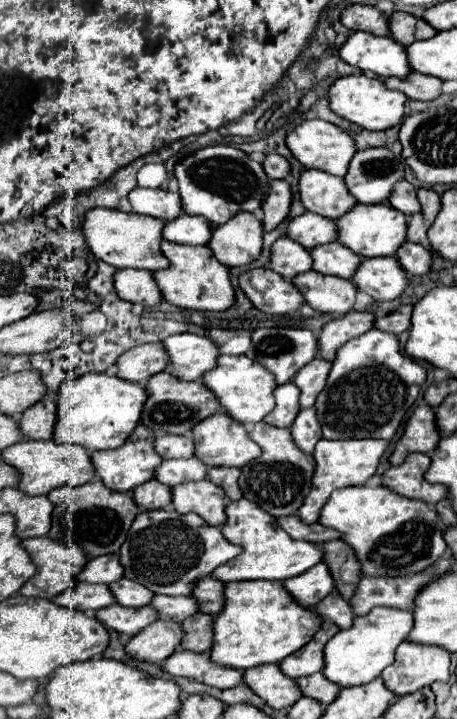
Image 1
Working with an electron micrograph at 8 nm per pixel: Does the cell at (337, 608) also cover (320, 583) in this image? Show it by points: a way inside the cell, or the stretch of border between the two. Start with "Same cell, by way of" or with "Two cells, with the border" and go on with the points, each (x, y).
Two cells, with the border (314, 608), (315, 606), (317, 606), (318, 601), (321, 601), (323, 600), (323, 598), (326, 598), (331, 592), (334, 592), (336, 589)

